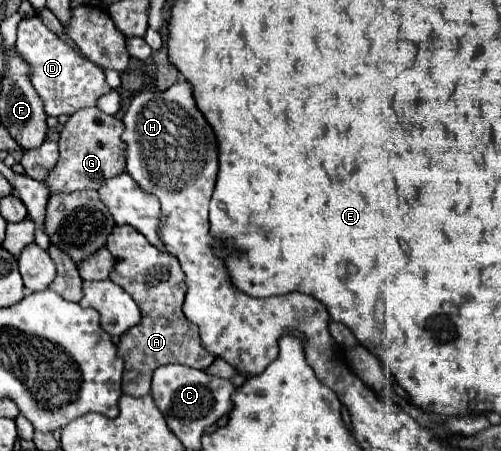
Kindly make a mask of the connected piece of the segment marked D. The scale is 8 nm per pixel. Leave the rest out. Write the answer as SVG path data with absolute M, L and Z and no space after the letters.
M40 17L22 19L18 25L18 41L16 49L22 57L32 65L30 81L38 95L44 101L44 109L52 117L60 117L64 113L72 115L78 109L94 107L96 99L110 91L110 85L104 79L104 71L94 65L92 61L80 57L72 47L68 47L62 39L58 39L42 21Z

